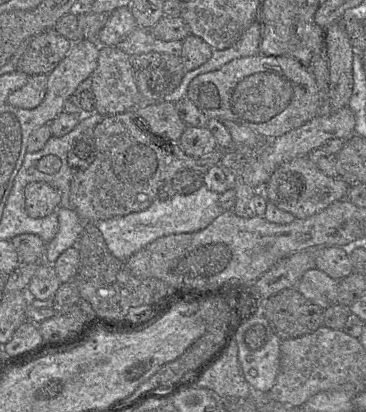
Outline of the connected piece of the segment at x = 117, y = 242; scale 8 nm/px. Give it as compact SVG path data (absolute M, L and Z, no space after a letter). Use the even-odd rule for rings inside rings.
M203 185L195 193L176 193L169 200L156 199L147 209L108 220L95 222L109 251L120 261L126 262L134 253L154 240L171 234L193 233L206 228L224 210L219 205L219 195Z

